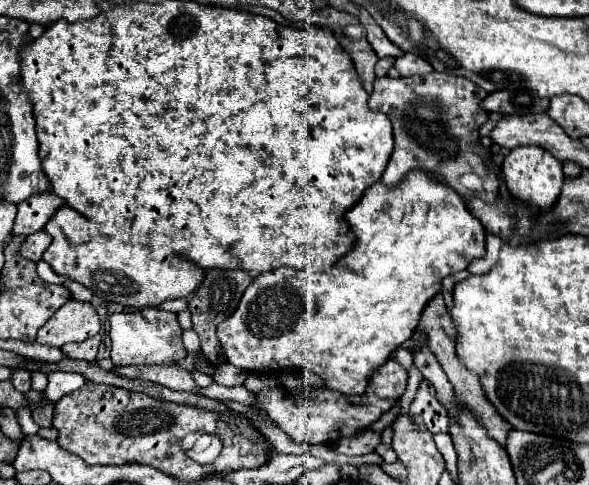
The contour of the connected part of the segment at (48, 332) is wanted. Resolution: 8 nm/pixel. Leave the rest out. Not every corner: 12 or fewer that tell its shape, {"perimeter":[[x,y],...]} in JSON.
{"perimeter":[[69,300],[39,330],[37,342],[61,348],[95,336],[91,302]]}

